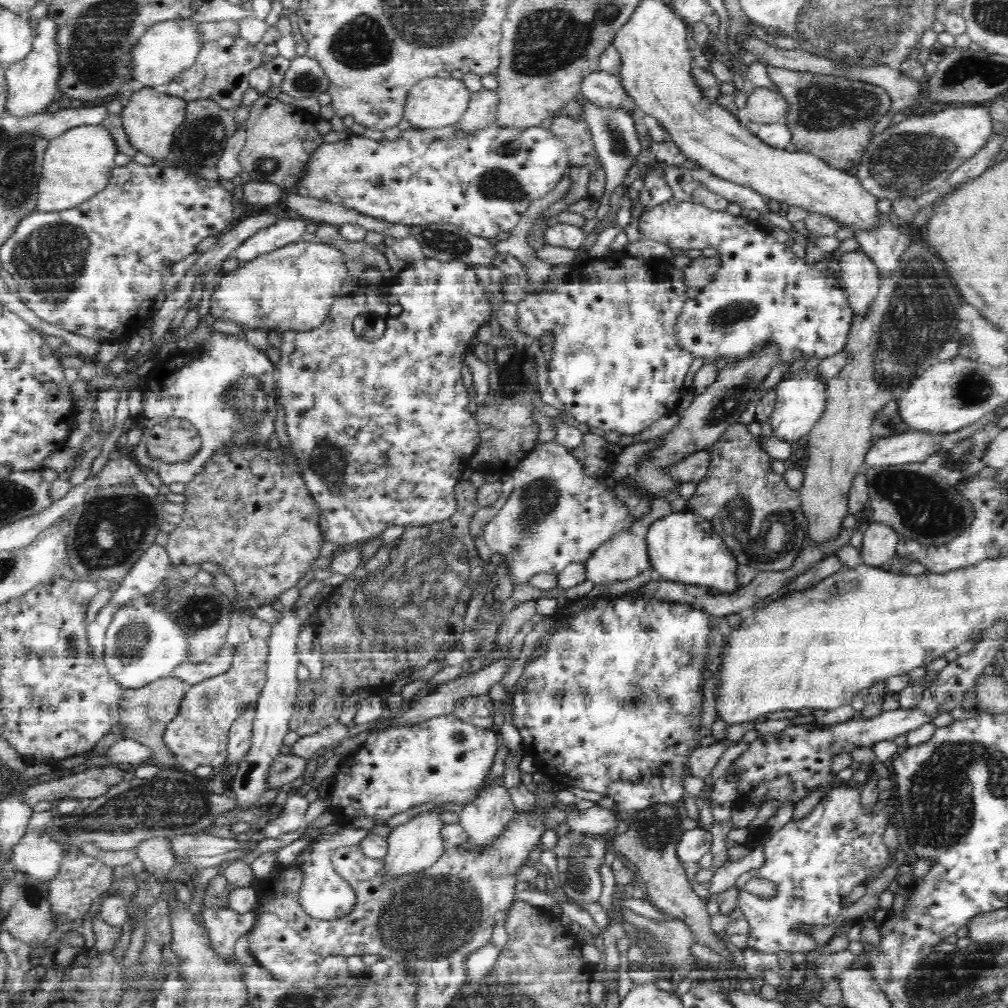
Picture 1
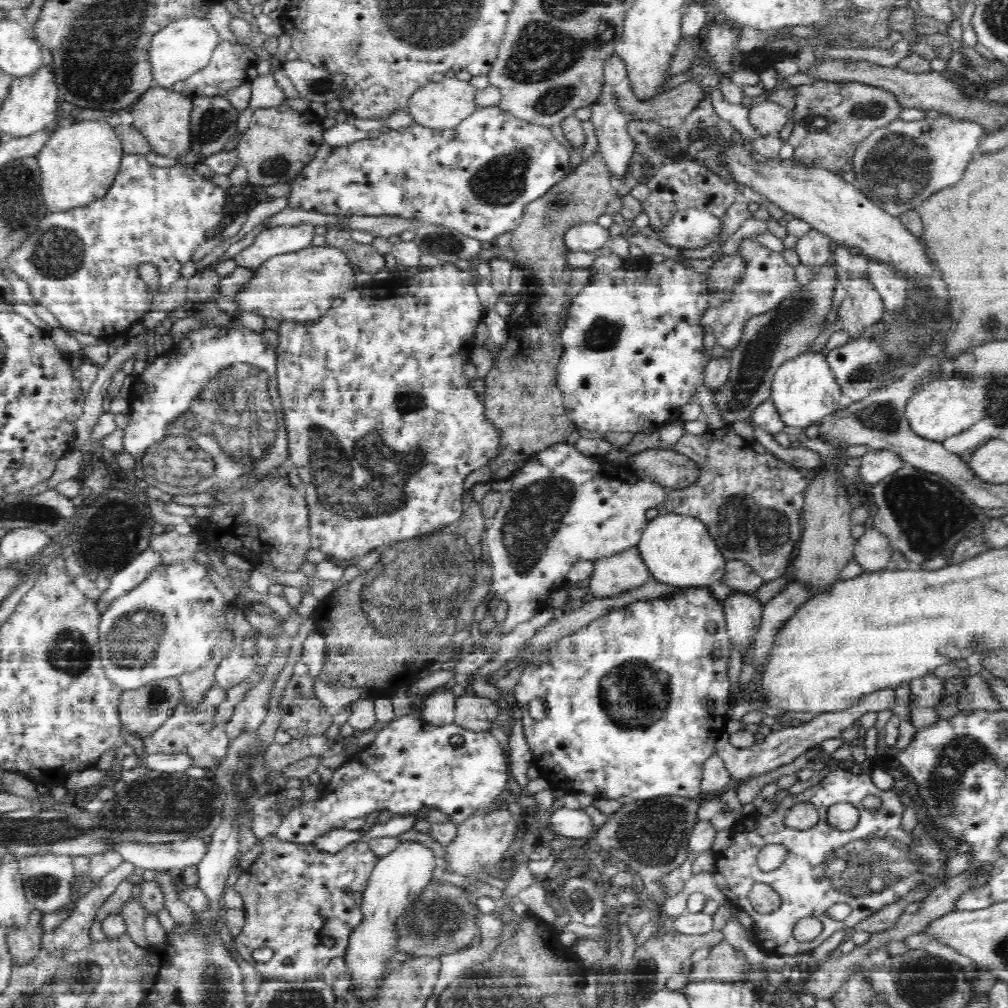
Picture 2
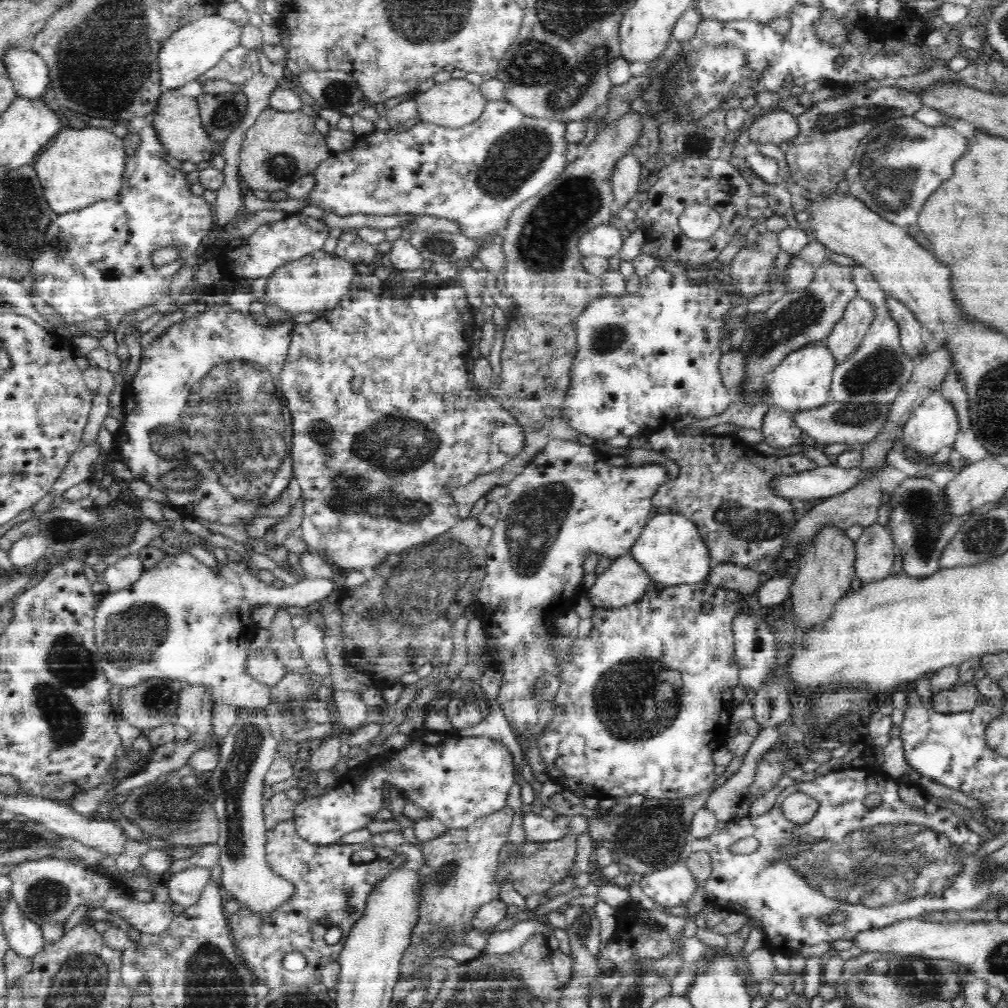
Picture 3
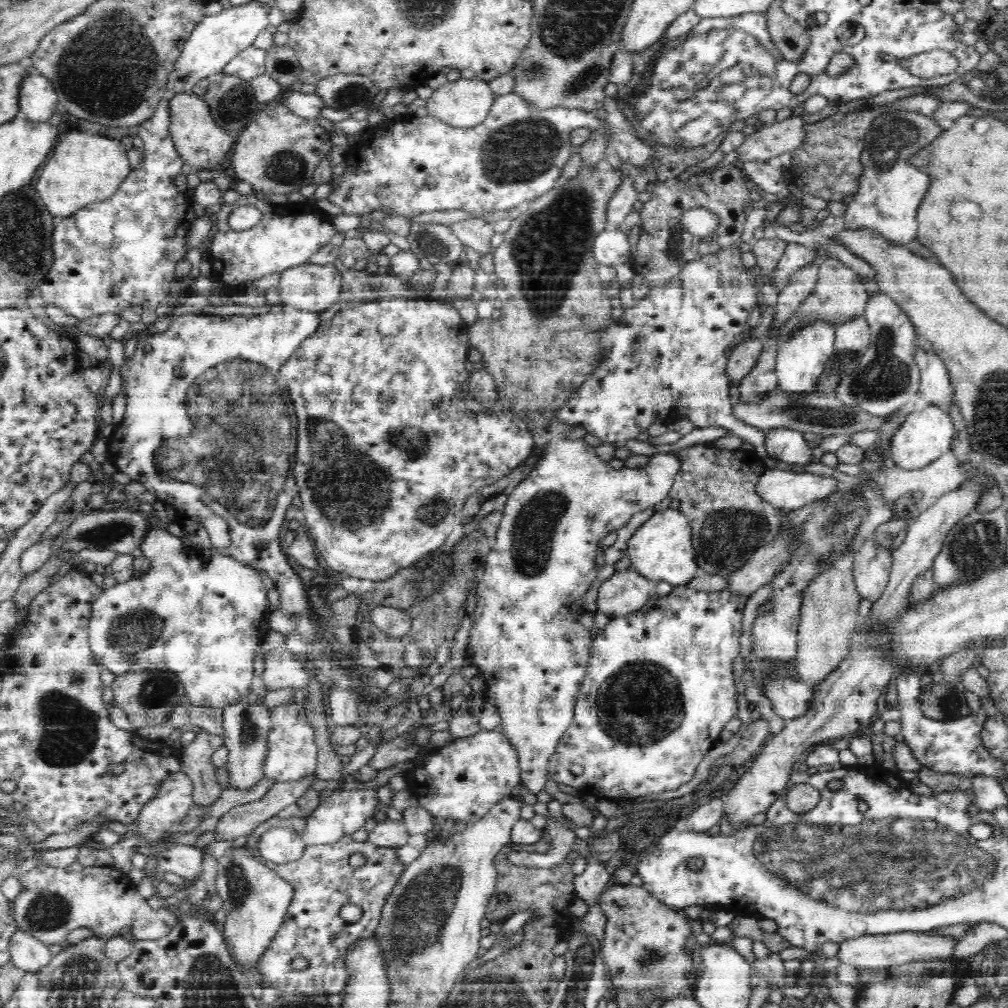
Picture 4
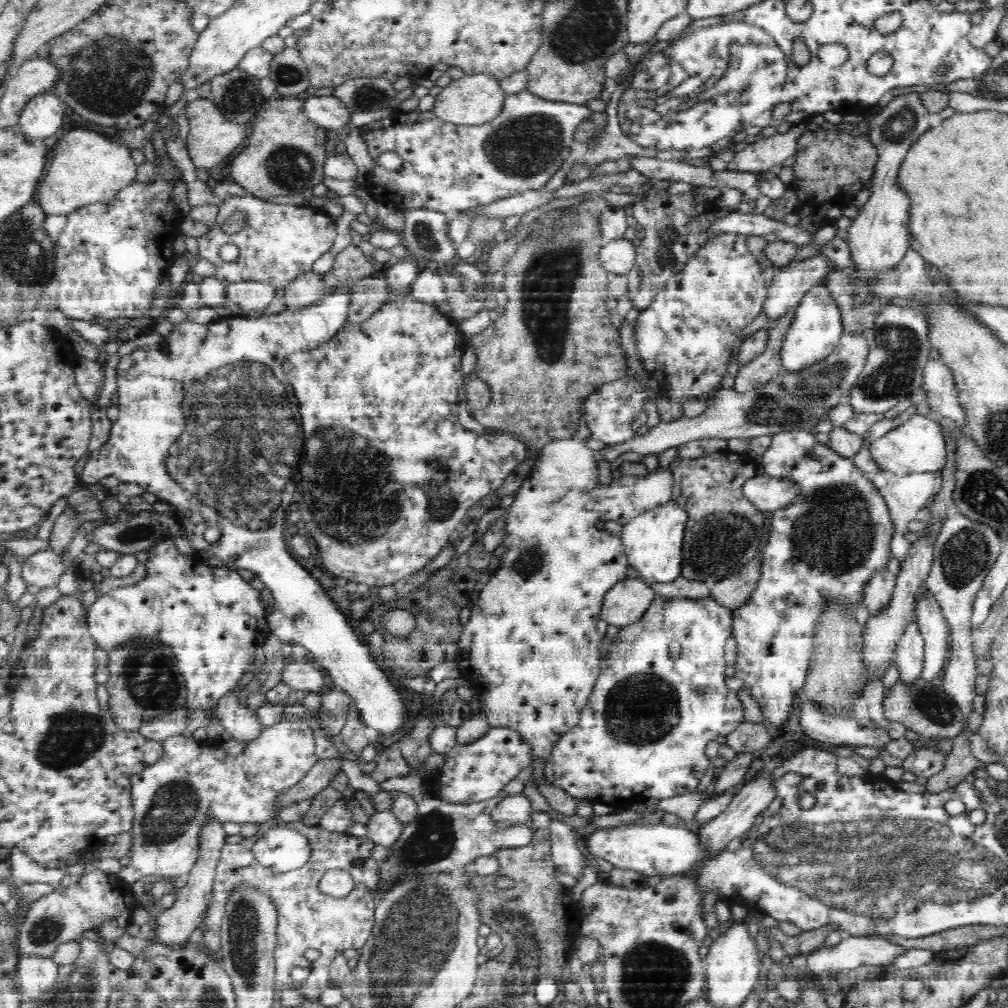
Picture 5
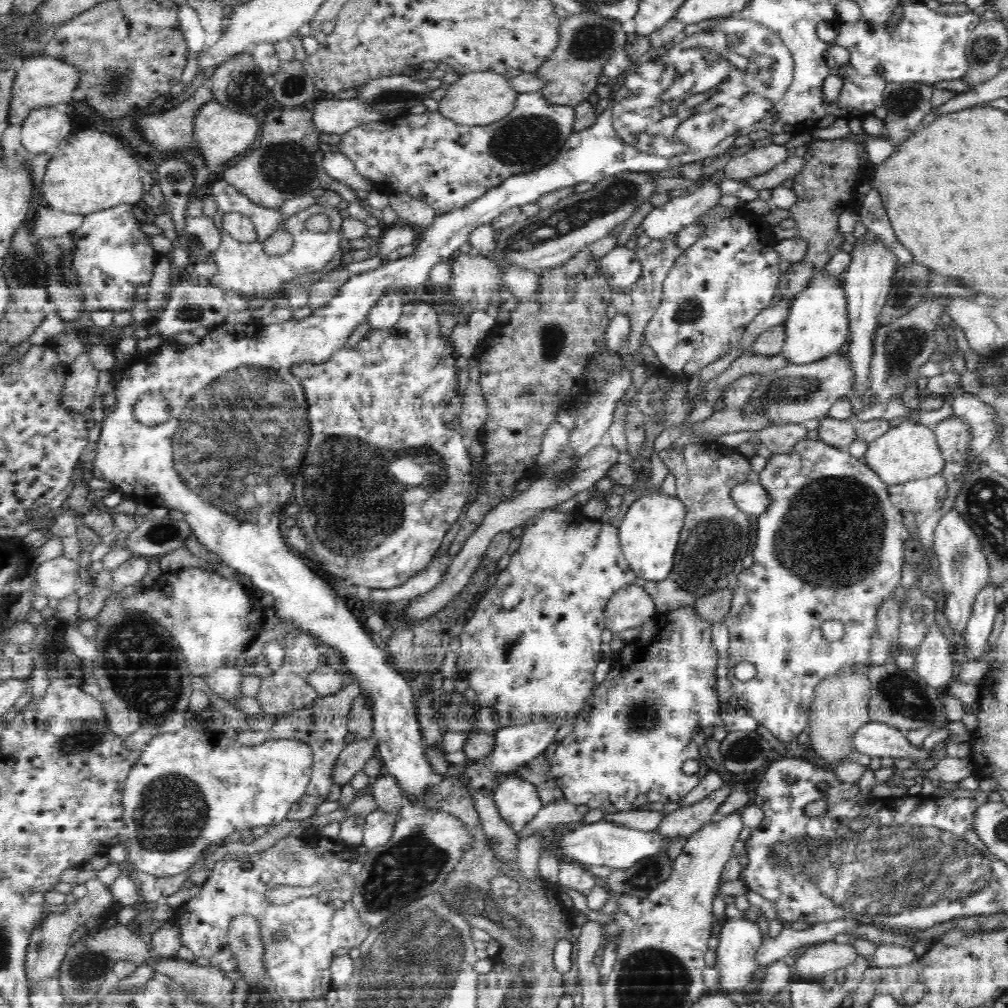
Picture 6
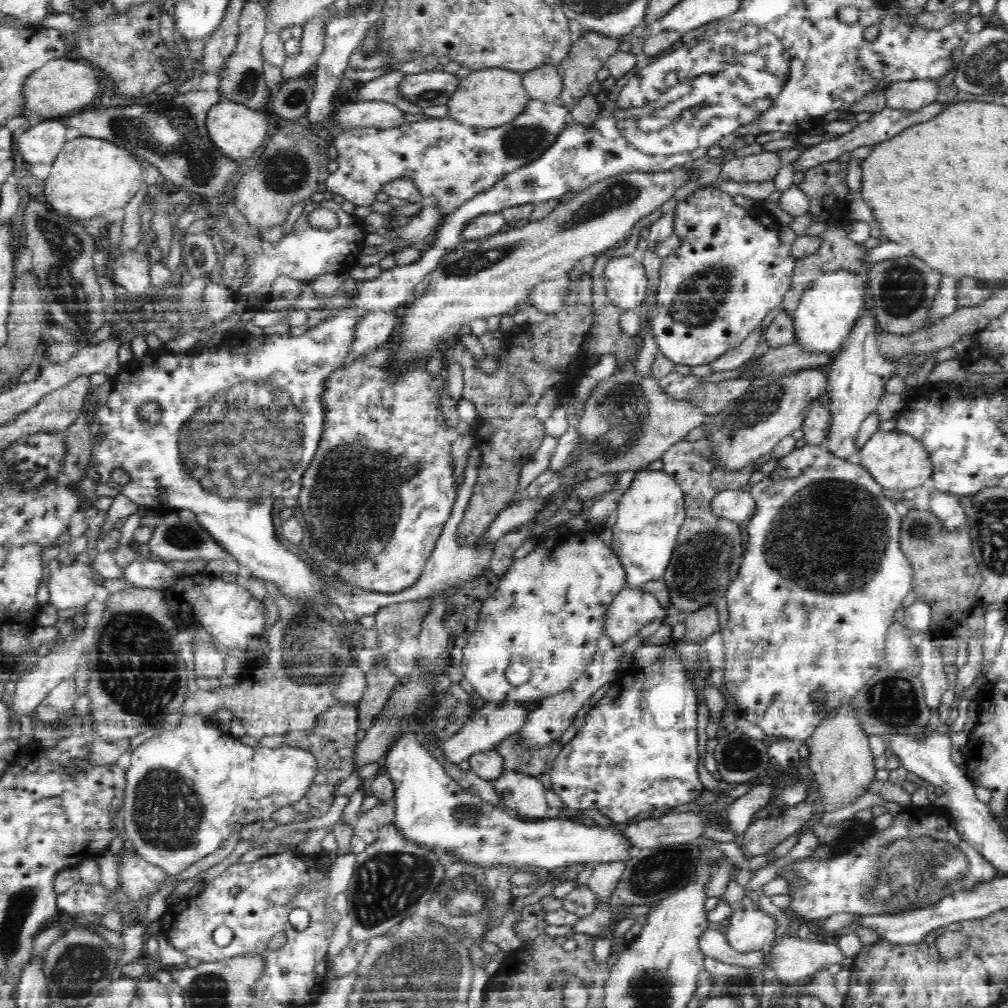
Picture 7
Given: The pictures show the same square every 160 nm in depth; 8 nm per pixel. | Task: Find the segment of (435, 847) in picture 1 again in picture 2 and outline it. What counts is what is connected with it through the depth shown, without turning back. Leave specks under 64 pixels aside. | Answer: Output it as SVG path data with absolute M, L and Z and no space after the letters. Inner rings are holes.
M402 842L373 868L362 897L362 924L350 936L349 950L342 957L346 962L351 988L359 990L359 996L368 1000L378 992L378 982L389 974L390 957L396 952L395 924L411 909L415 898L432 880L434 854L420 842Z

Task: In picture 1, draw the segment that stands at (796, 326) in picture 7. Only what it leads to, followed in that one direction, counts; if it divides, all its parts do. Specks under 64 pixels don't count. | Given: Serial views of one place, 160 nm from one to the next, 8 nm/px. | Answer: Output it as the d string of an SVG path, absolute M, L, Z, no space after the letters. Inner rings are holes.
M803 368L798 372L784 376L774 387L776 404L769 417L769 422L773 428L772 436L787 442L806 438L824 414L825 384L826 382L816 375L816 369L807 370Z

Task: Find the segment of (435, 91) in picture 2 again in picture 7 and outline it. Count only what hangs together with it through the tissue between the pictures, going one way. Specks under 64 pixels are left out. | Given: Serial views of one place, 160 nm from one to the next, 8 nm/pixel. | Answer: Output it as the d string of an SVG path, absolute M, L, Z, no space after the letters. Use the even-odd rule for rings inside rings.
M502 68L472 71L467 78L460 80L456 92L449 97L448 116L462 125L475 128L497 128L507 124L524 112L525 102L530 100L522 80L522 73Z

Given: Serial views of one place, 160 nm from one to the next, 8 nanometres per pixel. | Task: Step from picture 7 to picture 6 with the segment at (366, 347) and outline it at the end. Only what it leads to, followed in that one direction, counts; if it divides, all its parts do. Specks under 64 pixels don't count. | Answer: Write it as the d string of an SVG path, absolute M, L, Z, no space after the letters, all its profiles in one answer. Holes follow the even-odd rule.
M394 286L390 288L388 294L380 296L380 300L370 308L369 315L367 316L369 332L389 328L392 324L398 322L402 312L402 296Z

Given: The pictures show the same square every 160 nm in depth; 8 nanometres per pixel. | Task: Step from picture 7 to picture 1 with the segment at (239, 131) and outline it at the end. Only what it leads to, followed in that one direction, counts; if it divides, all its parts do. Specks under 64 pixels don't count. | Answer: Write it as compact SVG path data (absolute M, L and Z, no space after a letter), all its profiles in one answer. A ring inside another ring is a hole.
M142 87L132 94L120 115L126 139L136 151L144 152L154 161L164 160L175 140L175 133L185 119L187 102L181 98L157 92L153 87Z

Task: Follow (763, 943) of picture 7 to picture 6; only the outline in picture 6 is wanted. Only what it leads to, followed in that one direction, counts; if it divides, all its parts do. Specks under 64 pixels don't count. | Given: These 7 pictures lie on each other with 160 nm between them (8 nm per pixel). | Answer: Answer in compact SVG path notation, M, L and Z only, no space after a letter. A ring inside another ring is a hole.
M742 916L729 919L718 935L720 986L728 992L740 990L752 982L748 976L756 970L756 959L765 938L756 923Z

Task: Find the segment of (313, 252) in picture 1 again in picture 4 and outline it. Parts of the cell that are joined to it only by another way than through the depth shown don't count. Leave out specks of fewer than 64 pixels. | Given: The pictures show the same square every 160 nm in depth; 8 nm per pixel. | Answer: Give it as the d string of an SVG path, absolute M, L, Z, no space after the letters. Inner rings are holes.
M313 263L300 264L288 268L281 274L281 281L278 286L281 302L298 310L316 312L328 310L338 303L343 292L342 267L334 263L318 265Z

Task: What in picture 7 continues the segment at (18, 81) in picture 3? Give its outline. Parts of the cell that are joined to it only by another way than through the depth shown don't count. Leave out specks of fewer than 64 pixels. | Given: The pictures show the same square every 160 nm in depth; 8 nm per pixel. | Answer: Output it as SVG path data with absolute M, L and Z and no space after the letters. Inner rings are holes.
M59 118L37 119L32 126L18 138L16 147L18 148L17 157L22 158L27 166L32 164L52 165L56 157L64 149L66 141L67 126L62 124Z

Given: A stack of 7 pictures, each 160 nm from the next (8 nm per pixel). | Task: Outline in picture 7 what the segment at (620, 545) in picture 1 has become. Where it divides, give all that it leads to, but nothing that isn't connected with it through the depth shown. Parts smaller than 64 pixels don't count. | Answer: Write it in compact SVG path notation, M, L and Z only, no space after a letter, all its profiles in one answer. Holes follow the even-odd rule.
M642 587L624 588L614 597L605 613L605 634L614 645L626 642L628 638L636 636L644 626L655 621L663 621L669 615L668 610L660 605L660 601L652 593L644 591Z

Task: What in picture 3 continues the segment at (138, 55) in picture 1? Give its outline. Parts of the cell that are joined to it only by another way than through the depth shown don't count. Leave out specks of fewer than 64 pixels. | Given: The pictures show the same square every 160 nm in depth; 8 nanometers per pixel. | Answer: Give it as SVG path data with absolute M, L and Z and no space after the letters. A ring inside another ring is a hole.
M214 14L193 21L170 34L159 53L161 92L179 89L188 82L197 81L202 74L217 66L226 52L240 45L240 36L244 27L243 24L237 24Z

